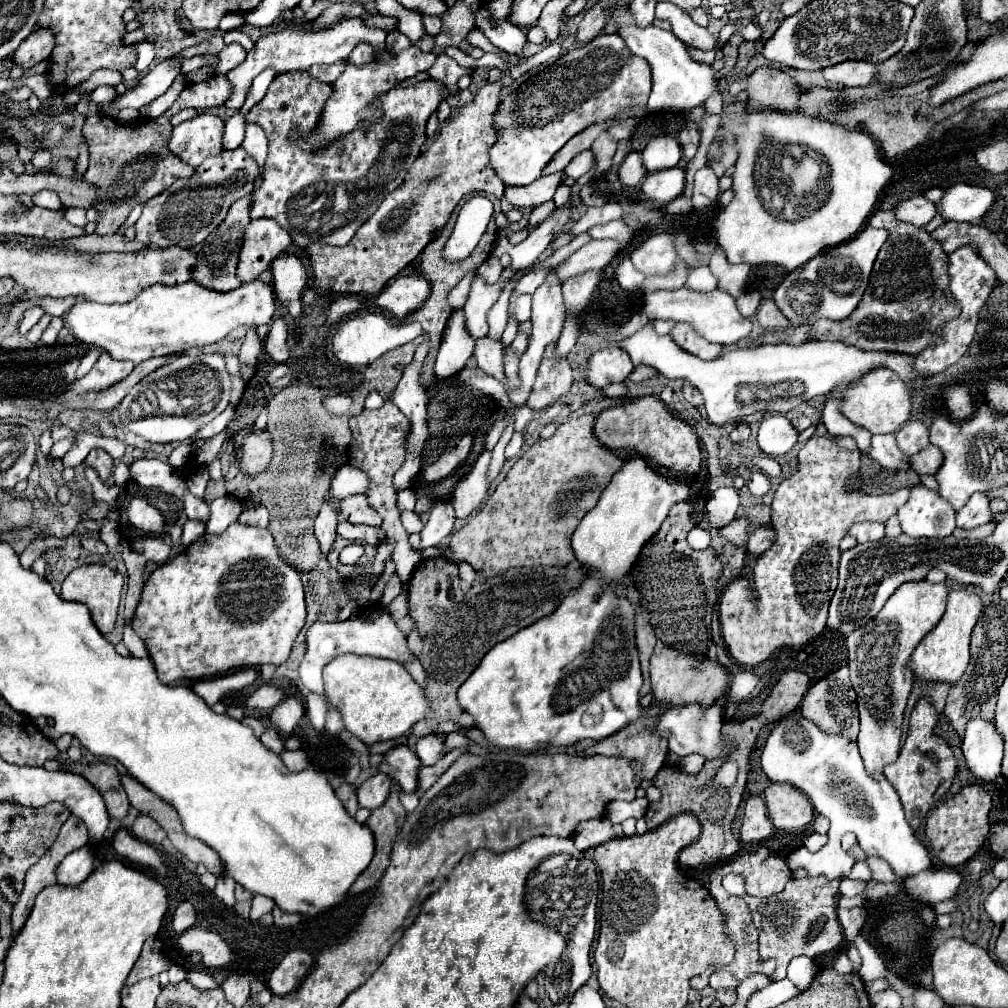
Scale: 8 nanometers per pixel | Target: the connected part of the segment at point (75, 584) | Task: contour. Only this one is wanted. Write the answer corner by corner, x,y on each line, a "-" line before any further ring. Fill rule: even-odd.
86,564
86,566
80,566
80,568
72,570
66,576
66,580
62,582
62,594
60,596
64,600
70,600
70,602
86,604
96,628
102,634
110,634
114,630
114,624
116,624
118,604
122,600
124,586
125,578
120,572
108,568
106,564

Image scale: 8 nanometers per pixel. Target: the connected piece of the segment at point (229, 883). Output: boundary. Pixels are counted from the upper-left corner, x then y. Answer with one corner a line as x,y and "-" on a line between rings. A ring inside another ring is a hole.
222,874
222,876
218,878
218,882
216,882
216,888
214,888
214,894
216,894
226,906
230,906
230,908
232,908
234,902
236,902
236,900
234,900
234,884
236,884
236,882
234,882
232,878
228,878
228,876

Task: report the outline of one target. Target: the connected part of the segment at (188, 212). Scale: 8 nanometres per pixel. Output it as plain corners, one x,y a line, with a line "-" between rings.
242,148
234,152
220,152
218,156
208,156
196,168
196,180
204,186
188,186
188,180
176,180
168,190
154,196
144,204
142,216
136,222
136,240
152,248
194,248
202,244
208,234
212,234
224,220
228,208
242,196
248,196
254,190
258,174
256,160
248,160
248,154

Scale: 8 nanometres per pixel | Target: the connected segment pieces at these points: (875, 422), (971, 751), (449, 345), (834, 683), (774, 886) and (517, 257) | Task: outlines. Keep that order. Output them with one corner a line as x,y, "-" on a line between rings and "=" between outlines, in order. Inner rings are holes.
880,368
880,372
872,372
872,376
864,376
856,388
840,388
840,392
832,392
836,398
844,398
842,410
848,420
852,420
858,426
864,426
872,434
894,434
898,432
912,414
912,402
910,392
904,386
904,382
886,368
=
974,718
966,726
962,754
968,772
980,782
994,782
1000,776
1002,744
996,728
988,720
=
456,310
450,316
446,330
444,330
444,336
442,336
442,346
440,346
436,364
434,364
436,376
448,378
448,376
458,374
464,368
466,360
472,356
474,346
476,344
464,326
464,312
=
842,666
840,670
828,674
820,682
816,682
804,696
800,706
804,718
812,720
818,728
822,728
826,734
840,734
856,742
858,736
858,708
856,708
856,692
852,690
848,668
=
764,846
742,854
742,860
738,864
732,864
732,872
742,874
746,880
746,892
758,898
766,898
784,890
786,882
792,878
786,860
774,856
=
562,206
560,214
556,218
548,218
544,220
534,232
528,234
528,238
520,244
513,246
509,243
507,237
498,237
497,251
506,252
511,256
510,266
512,270
524,270
528,266
532,266
538,256
548,248
548,244
552,242
552,238
556,236
556,232
562,230
562,226
568,222
570,218
570,206

